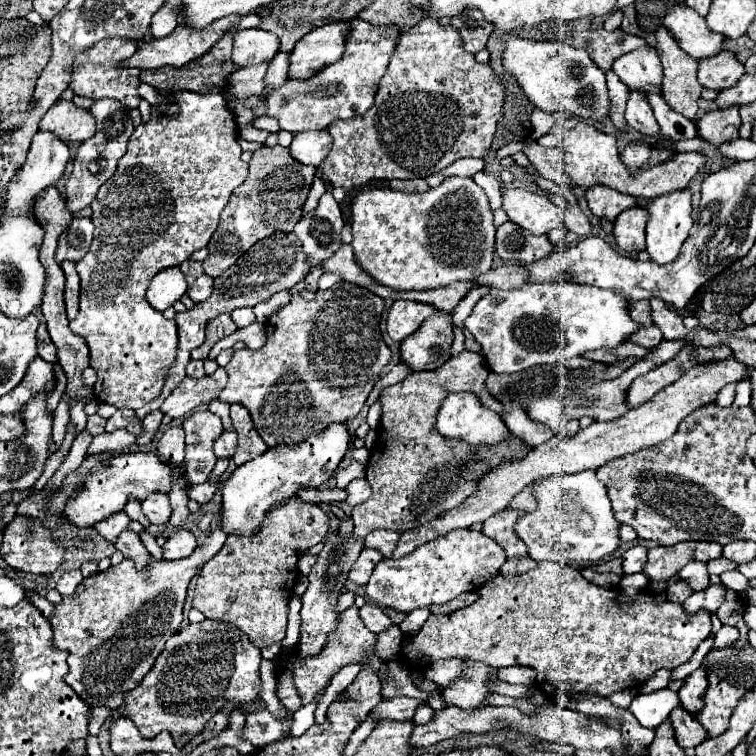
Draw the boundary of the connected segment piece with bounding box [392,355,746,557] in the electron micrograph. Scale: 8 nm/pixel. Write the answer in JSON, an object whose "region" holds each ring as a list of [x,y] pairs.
{"region":[[[730,355],[730,359],[724,359],[718,363],[700,363],[700,365],[690,367],[690,371],[686,371],[686,375],[682,375],[682,379],[678,379],[676,383],[668,385],[658,395],[654,395],[654,399],[650,399],[646,405],[630,409],[626,415],[622,415],[618,419],[604,421],[604,423],[592,423],[590,427],[580,429],[570,439],[554,435],[550,441],[534,447],[526,459],[514,461],[506,467],[498,467],[490,475],[486,475],[482,479],[482,483],[478,485],[478,491],[474,495],[470,495],[460,507],[446,511],[442,517],[430,521],[428,525],[404,531],[392,557],[408,555],[416,547],[420,547],[428,541],[434,541],[436,537],[442,537],[454,529],[468,529],[472,523],[486,521],[490,515],[502,511],[512,501],[512,497],[516,493],[520,493],[526,485],[530,485],[532,481],[538,481],[538,479],[544,479],[544,477],[550,477],[556,473],[570,475],[570,473],[580,473],[586,469],[598,469],[612,459],[642,451],[646,447],[654,447],[654,445],[670,439],[670,435],[676,433],[676,429],[684,417],[688,417],[700,405],[716,401],[716,395],[724,385],[740,381],[744,375],[746,375],[746,365],[738,363],[738,359],[734,359],[734,355]]]}

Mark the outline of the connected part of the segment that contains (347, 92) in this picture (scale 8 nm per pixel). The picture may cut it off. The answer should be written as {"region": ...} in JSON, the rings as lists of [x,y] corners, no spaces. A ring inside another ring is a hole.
{"region":[[[360,17],[350,21],[350,29],[346,35],[346,49],[342,57],[322,69],[308,81],[286,81],[280,89],[266,95],[266,115],[276,117],[280,127],[290,133],[310,131],[310,129],[326,129],[332,121],[350,119],[354,115],[364,115],[378,91],[378,83],[386,73],[390,63],[390,55],[394,53],[400,39],[400,31],[392,25],[372,25],[362,21]]]}

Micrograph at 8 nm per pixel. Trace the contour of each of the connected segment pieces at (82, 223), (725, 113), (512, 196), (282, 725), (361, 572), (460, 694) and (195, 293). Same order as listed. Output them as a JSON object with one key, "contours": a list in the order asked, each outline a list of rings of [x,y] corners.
{"contours":[[[[72,219],[72,223],[66,227],[66,231],[60,235],[58,249],[56,249],[56,261],[62,263],[66,259],[78,263],[90,249],[92,243],[92,231],[94,225],[90,219]]],[[[738,107],[710,111],[698,121],[700,137],[716,147],[738,139],[738,127],[740,127]]],[[[506,189],[502,193],[502,209],[512,223],[518,223],[534,235],[544,235],[562,225],[566,211],[564,207],[552,203],[546,195],[526,189]]],[[[266,707],[250,713],[244,727],[244,739],[256,747],[276,741],[282,735],[282,729],[290,729],[292,725],[292,713],[286,711],[286,715],[288,717],[284,721],[278,721]]],[[[362,549],[360,557],[356,559],[356,563],[352,565],[350,569],[350,575],[348,579],[354,581],[354,583],[368,583],[372,571],[374,571],[374,565],[382,559],[382,553],[380,551],[374,551],[374,549]]],[[[464,661],[466,669],[460,675],[460,679],[442,689],[442,697],[448,705],[456,705],[462,709],[480,709],[484,707],[484,697],[488,693],[488,685],[486,685],[486,677],[490,679],[492,675],[496,675],[498,669],[488,667],[486,663],[478,663],[478,661]]],[[[200,275],[200,277],[188,287],[188,291],[186,291],[186,295],[188,295],[194,303],[206,301],[206,299],[210,297],[210,293],[212,293],[212,281],[210,281],[208,275]]]]}

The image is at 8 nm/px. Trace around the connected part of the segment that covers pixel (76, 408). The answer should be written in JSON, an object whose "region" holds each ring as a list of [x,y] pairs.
{"region":[[[76,401],[76,403],[71,405],[70,418],[74,424],[76,435],[78,435],[86,427],[87,422],[83,401]]]}

